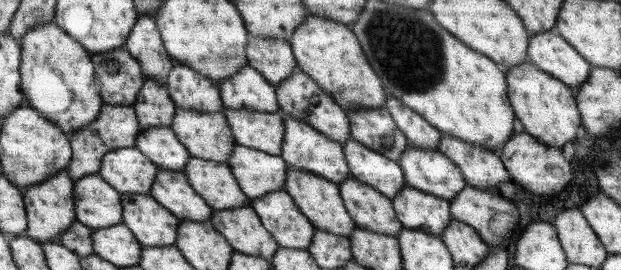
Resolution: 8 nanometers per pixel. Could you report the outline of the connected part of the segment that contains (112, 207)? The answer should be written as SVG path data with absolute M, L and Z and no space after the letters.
M97 173L74 180L76 220L91 231L122 223L120 194Z

